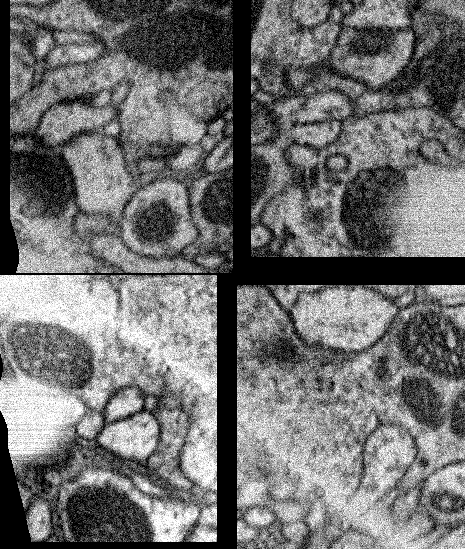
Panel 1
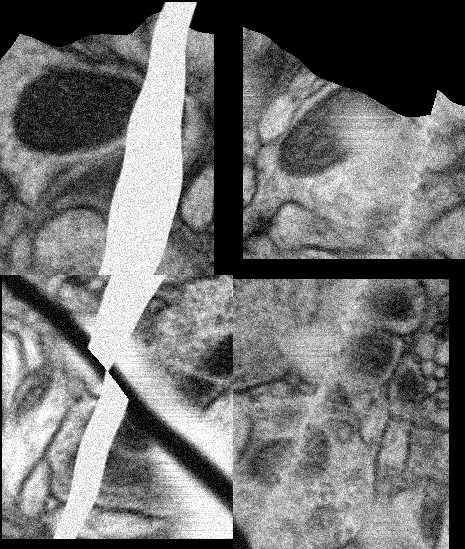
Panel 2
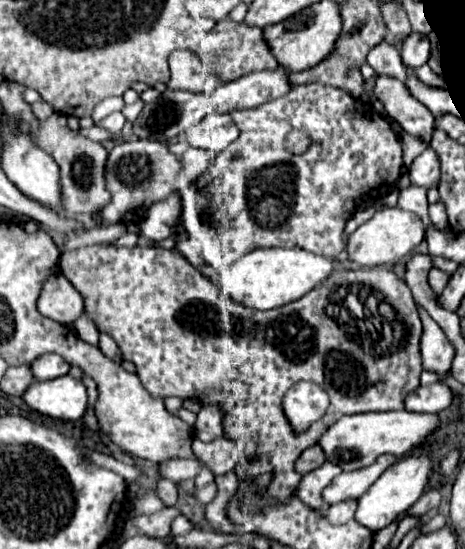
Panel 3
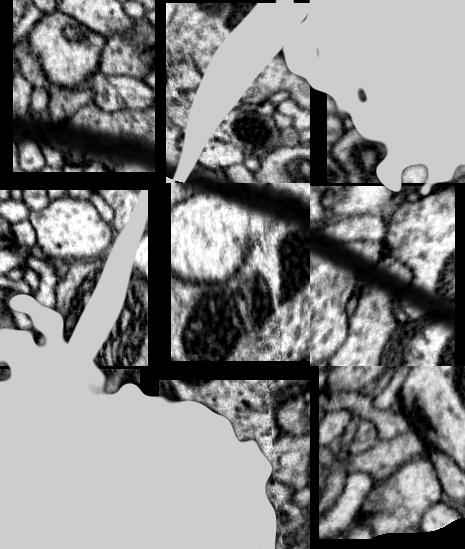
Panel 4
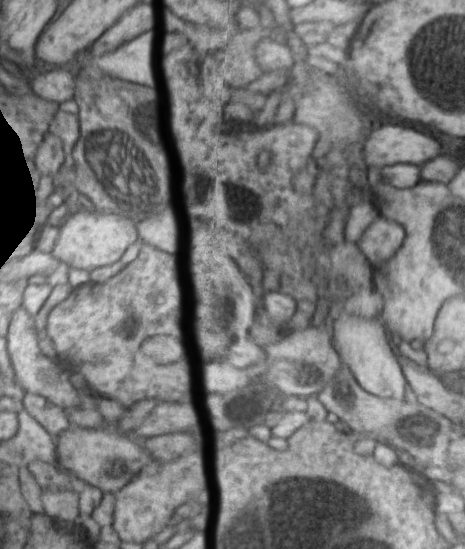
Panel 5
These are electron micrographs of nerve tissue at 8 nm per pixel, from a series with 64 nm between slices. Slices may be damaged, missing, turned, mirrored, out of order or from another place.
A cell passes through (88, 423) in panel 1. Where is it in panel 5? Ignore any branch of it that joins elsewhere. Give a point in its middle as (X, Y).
(439, 168)

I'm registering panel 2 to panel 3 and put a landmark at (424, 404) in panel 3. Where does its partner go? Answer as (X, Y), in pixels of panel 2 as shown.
(29, 491)

